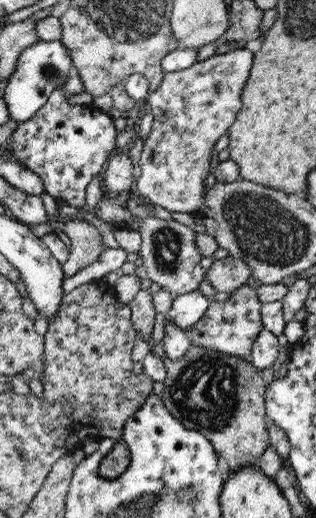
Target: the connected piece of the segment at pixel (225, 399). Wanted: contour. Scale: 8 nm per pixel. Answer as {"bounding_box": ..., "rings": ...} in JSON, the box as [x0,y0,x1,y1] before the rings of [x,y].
{"bounding_box":[160,344,273,475],"rings":[[[191,344],[178,359],[165,358],[164,365],[166,375],[162,382],[163,390],[160,392],[160,397],[163,406],[167,407],[167,412],[175,418],[175,421],[187,430],[195,430],[203,434],[215,449],[219,460],[225,460],[225,466],[222,469],[227,475],[239,467],[253,465],[256,458],[269,445],[268,421],[264,414],[264,392],[273,379],[271,367],[257,370],[248,358],[242,359]]]}

